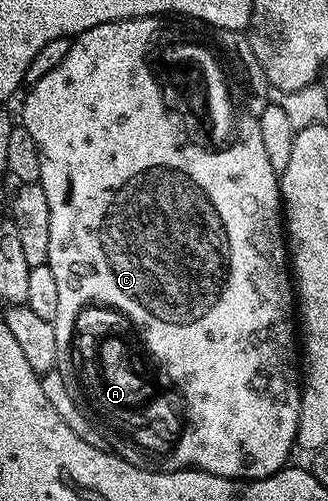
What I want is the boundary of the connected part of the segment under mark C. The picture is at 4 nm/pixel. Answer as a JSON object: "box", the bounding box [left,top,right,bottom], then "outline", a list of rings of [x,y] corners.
{"box":[21,16,301,480],"outline":[[[138,16],[128,20],[105,22],[101,26],[93,26],[89,30],[85,30],[80,36],[76,36],[71,40],[69,54],[65,54],[65,58],[61,63],[53,70],[49,70],[49,74],[45,74],[45,78],[41,78],[36,84],[30,85],[29,91],[31,93],[28,94],[27,101],[23,104],[21,124],[22,127],[29,130],[29,134],[33,134],[33,142],[37,142],[37,150],[41,154],[41,178],[38,183],[45,190],[45,198],[49,202],[49,258],[46,263],[49,270],[53,270],[55,281],[57,281],[59,299],[57,318],[53,322],[57,334],[57,362],[54,371],[64,374],[73,371],[73,362],[71,361],[73,326],[83,308],[102,306],[114,308],[116,312],[122,312],[133,325],[139,339],[143,341],[150,359],[157,365],[158,371],[160,373],[167,372],[168,378],[175,383],[175,388],[183,395],[183,404],[187,407],[187,425],[184,426],[179,441],[174,441],[171,464],[167,464],[167,472],[198,470],[230,480],[264,480],[266,476],[272,476],[274,472],[280,472],[281,469],[288,467],[290,460],[287,459],[291,456],[291,448],[296,447],[295,435],[299,429],[299,393],[301,391],[301,368],[297,363],[297,292],[293,287],[293,272],[289,267],[289,248],[285,243],[285,217],[279,194],[280,173],[275,172],[269,162],[265,145],[261,142],[261,126],[258,119],[254,116],[239,114],[239,117],[235,120],[235,112],[231,109],[233,96],[229,91],[229,84],[225,79],[225,72],[220,61],[219,64],[215,61],[216,53],[214,51],[211,53],[209,49],[202,48],[199,44],[182,44],[179,41],[178,34],[173,29],[166,28],[163,22],[165,22],[163,16]]]}

